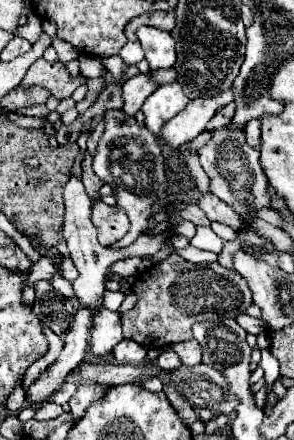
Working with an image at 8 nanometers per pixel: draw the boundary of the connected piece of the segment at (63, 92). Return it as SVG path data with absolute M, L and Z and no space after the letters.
M38 60L38 64L30 66L24 80L22 80L22 88L30 88L30 86L42 86L46 90L52 92L52 96L56 96L58 100L70 98L72 92L82 86L86 82L86 78L82 74L78 74L76 78L68 74L68 70L54 62L46 62L46 60Z

